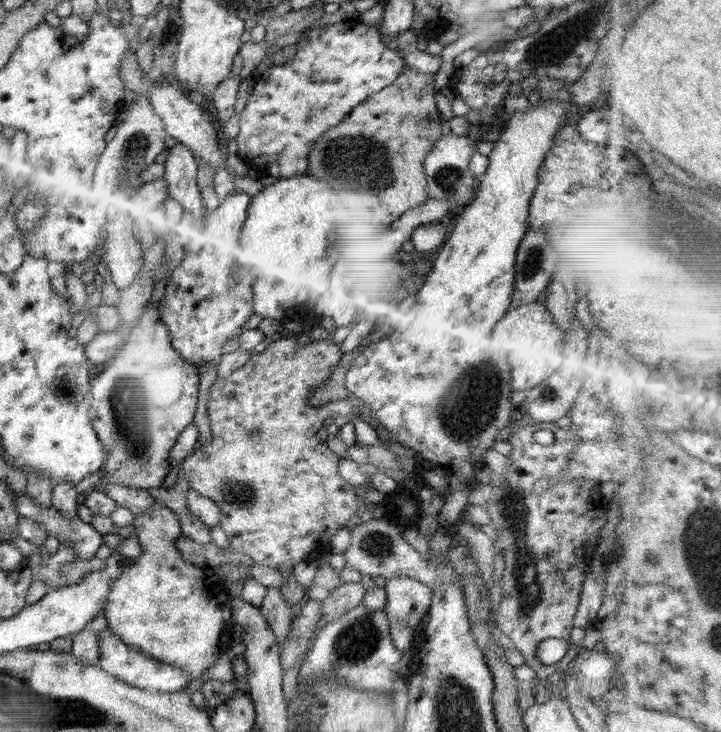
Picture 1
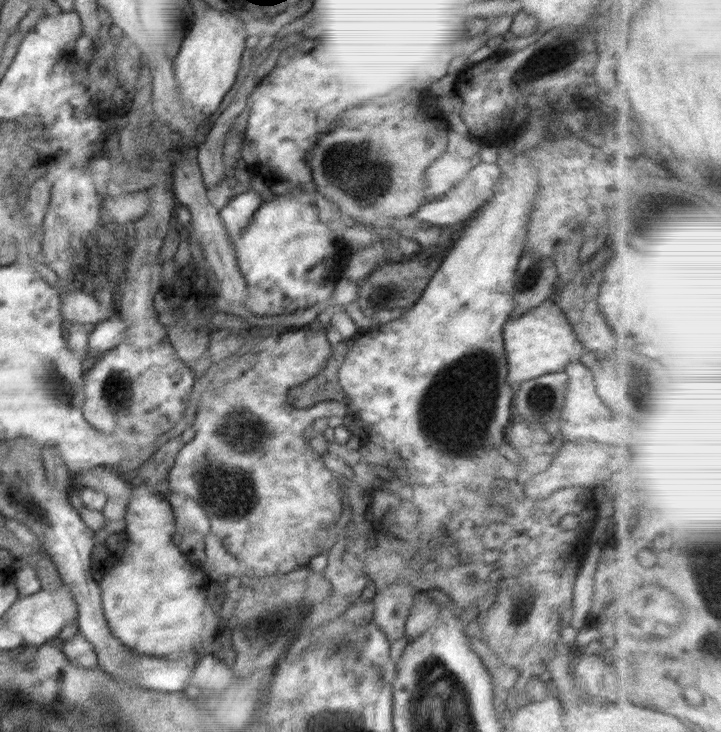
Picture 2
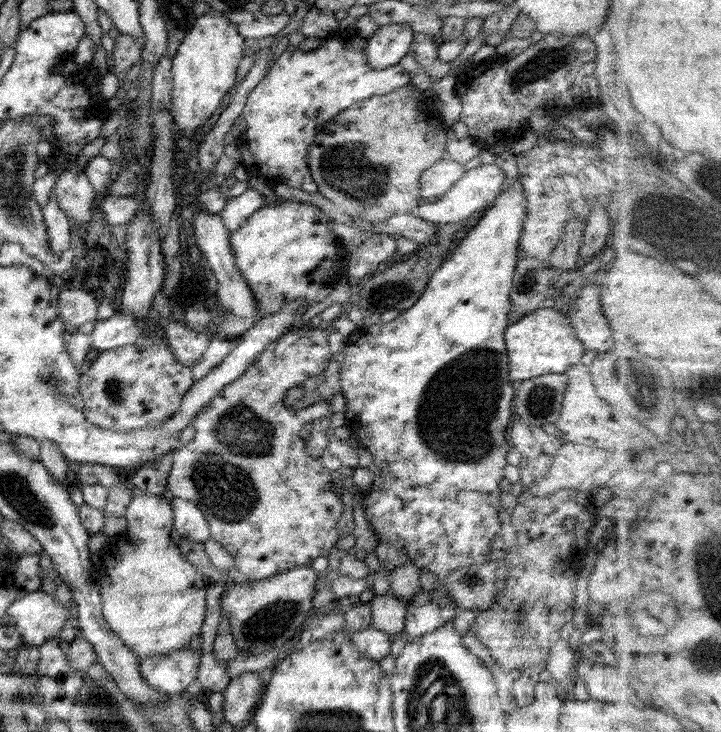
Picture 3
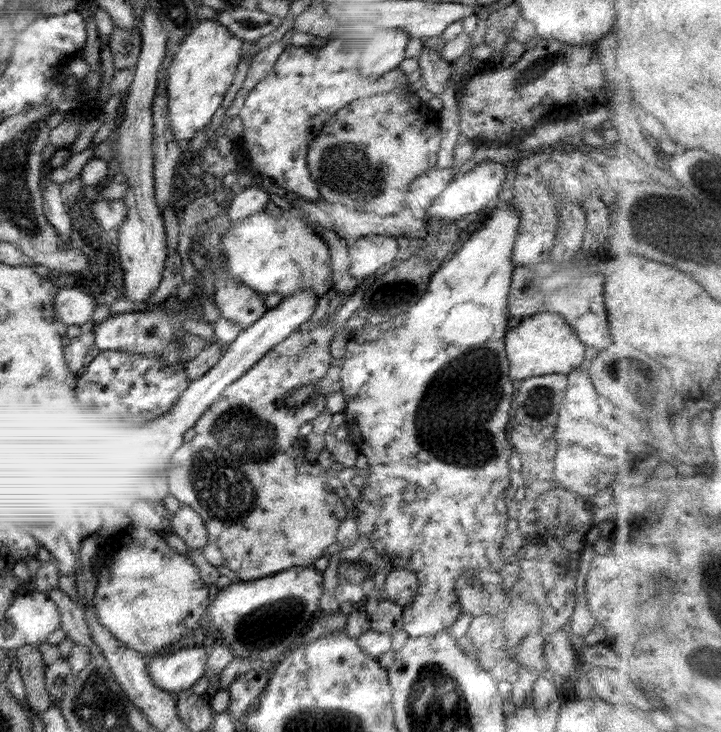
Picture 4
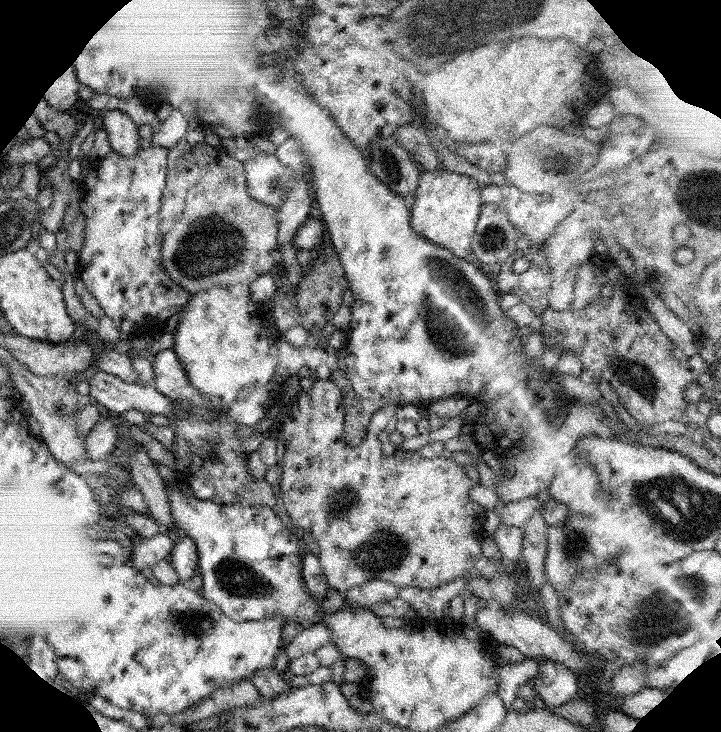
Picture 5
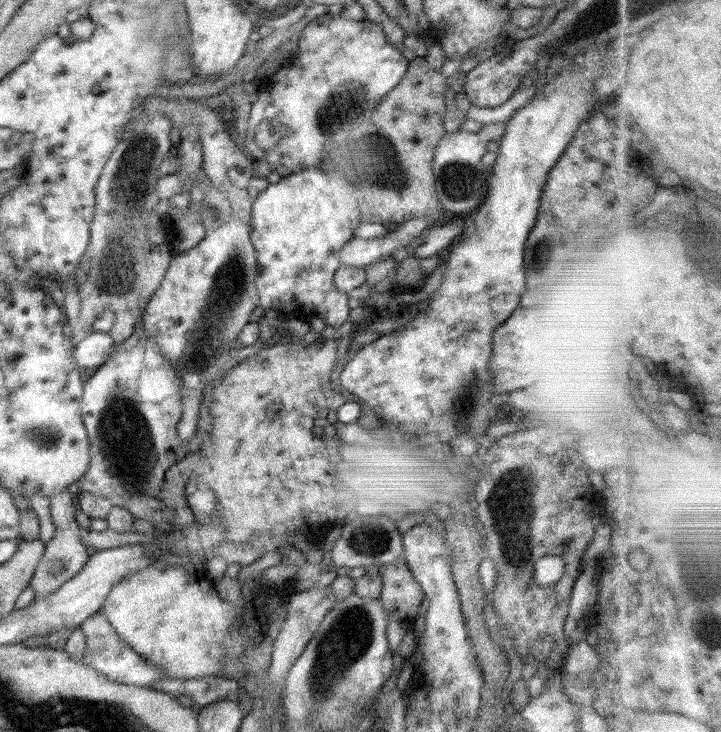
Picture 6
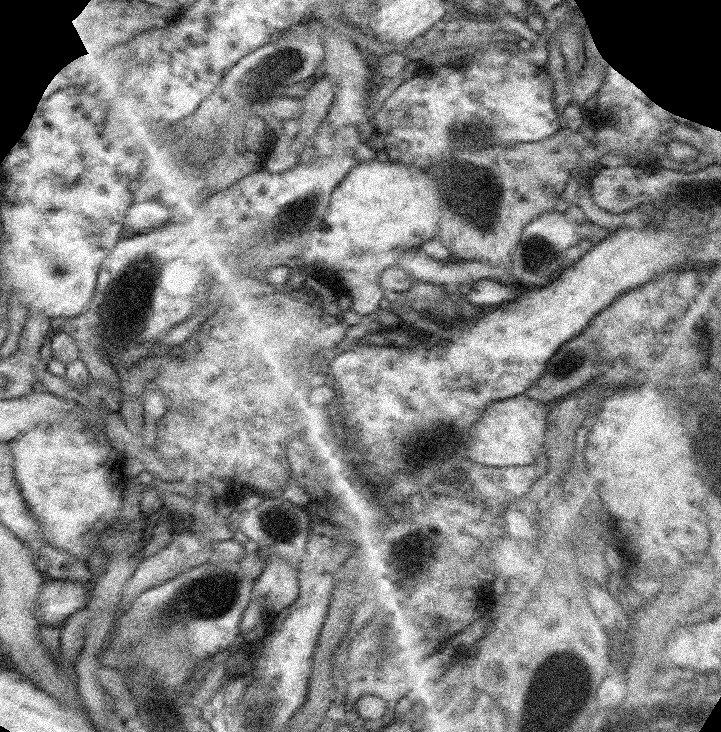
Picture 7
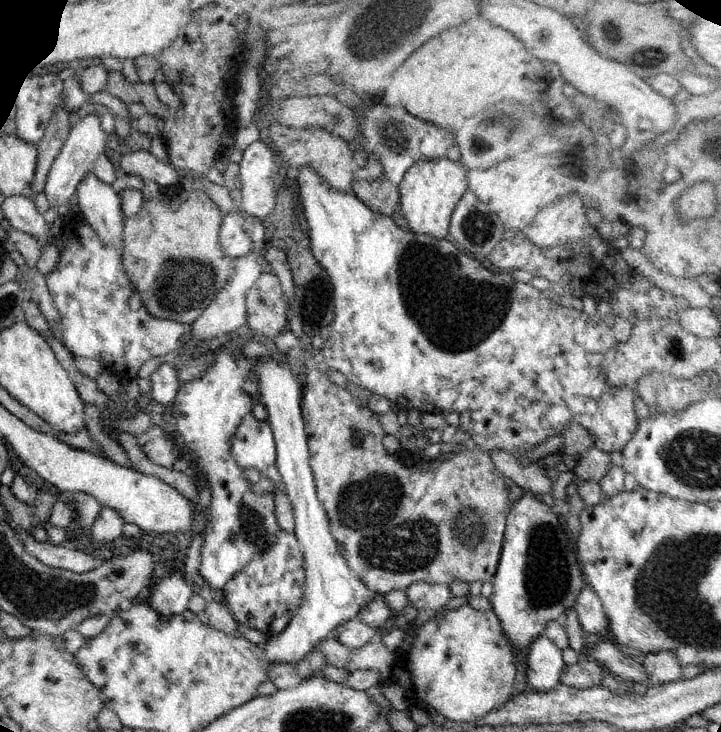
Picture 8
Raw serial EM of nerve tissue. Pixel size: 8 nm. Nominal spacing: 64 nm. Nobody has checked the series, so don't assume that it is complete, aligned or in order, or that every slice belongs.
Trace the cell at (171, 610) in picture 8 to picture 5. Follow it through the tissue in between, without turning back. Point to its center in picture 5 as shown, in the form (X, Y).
(150, 553)

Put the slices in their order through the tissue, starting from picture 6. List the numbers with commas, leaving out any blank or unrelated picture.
6, 7, 1, 5, 2, 3, 4, 8

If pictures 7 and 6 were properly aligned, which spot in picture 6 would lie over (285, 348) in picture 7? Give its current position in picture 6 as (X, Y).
(293, 391)

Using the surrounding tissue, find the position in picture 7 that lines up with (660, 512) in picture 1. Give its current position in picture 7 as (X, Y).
(531, 637)

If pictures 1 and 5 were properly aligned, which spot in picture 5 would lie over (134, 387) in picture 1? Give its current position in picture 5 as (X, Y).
(235, 566)

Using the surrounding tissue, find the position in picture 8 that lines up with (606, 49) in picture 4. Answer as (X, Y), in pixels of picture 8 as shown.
(196, 0)

